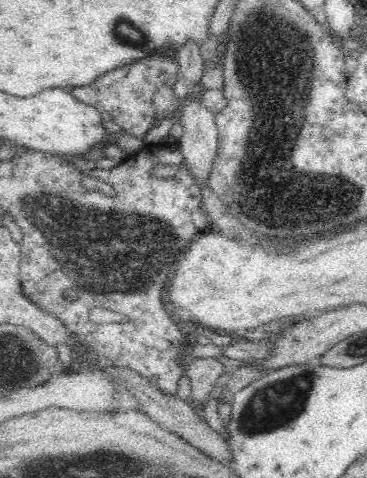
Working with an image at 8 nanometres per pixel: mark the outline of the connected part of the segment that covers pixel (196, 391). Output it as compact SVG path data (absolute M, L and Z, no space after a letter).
M192 358L191 364L185 370L191 381L191 393L189 401L196 407L206 405L208 397L218 381L218 377L224 373L224 365L218 358Z

